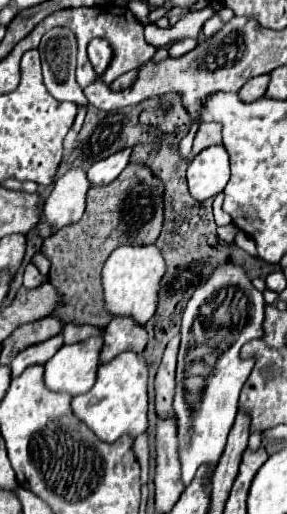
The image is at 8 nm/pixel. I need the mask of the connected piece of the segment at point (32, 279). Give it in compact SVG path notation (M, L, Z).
M30 262L24 270L24 286L26 288L36 288L36 286L40 286L40 282L42 282L42 276L40 276L38 268Z

